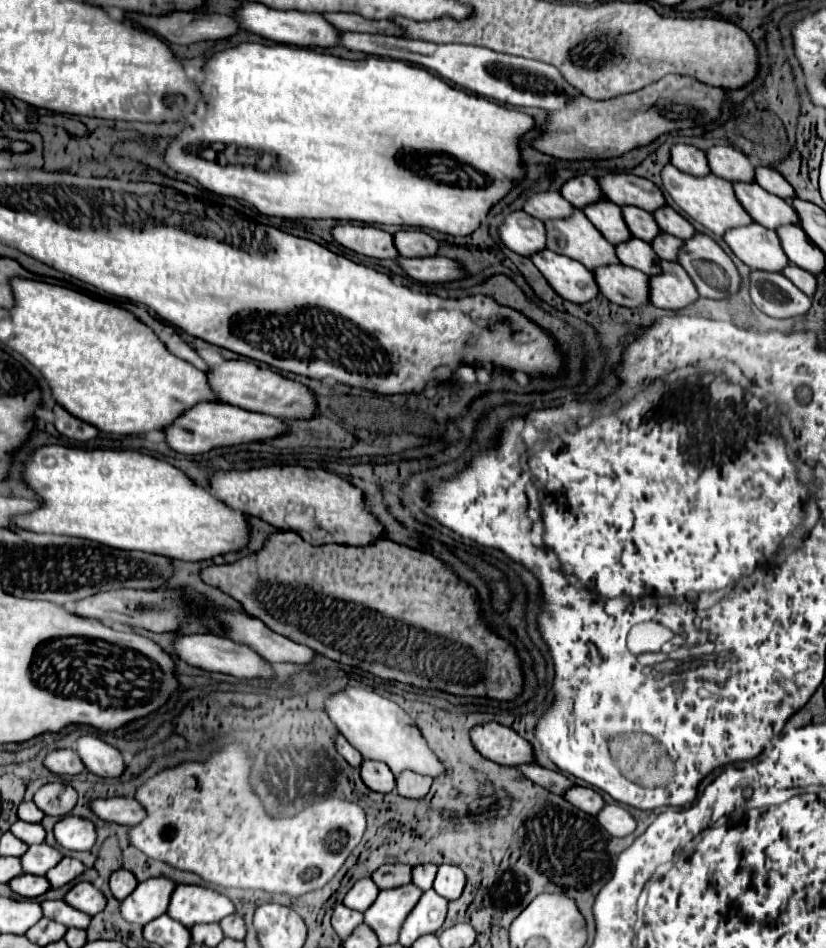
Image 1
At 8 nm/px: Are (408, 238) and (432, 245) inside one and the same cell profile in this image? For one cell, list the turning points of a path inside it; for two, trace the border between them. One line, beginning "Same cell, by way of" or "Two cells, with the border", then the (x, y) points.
Same cell, by way of (429, 242)

